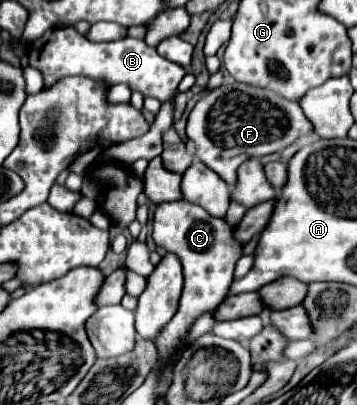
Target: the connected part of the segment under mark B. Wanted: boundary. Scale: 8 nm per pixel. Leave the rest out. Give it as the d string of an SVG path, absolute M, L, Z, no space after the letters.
M65 28L65 30L55 30L47 34L47 42L35 44L29 52L29 64L37 70L43 72L45 86L53 86L59 78L63 76L89 76L89 78L103 78L109 86L113 84L129 84L131 90L143 92L143 96L153 96L161 102L169 100L175 96L177 86L181 78L187 74L185 68L179 68L179 64L171 64L171 60L163 60L163 56L157 54L155 48L147 46L145 40L135 40L131 36L125 36L115 42L105 42L105 44L95 44L83 38L77 30Z

